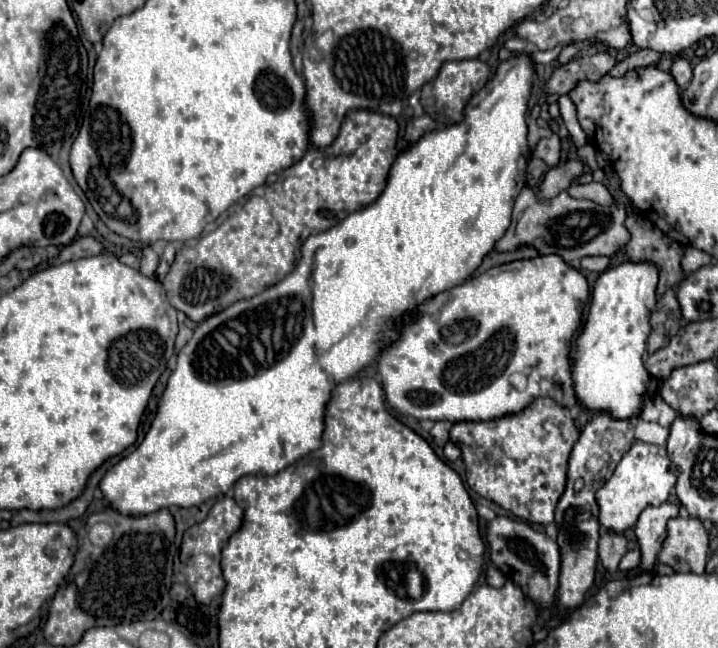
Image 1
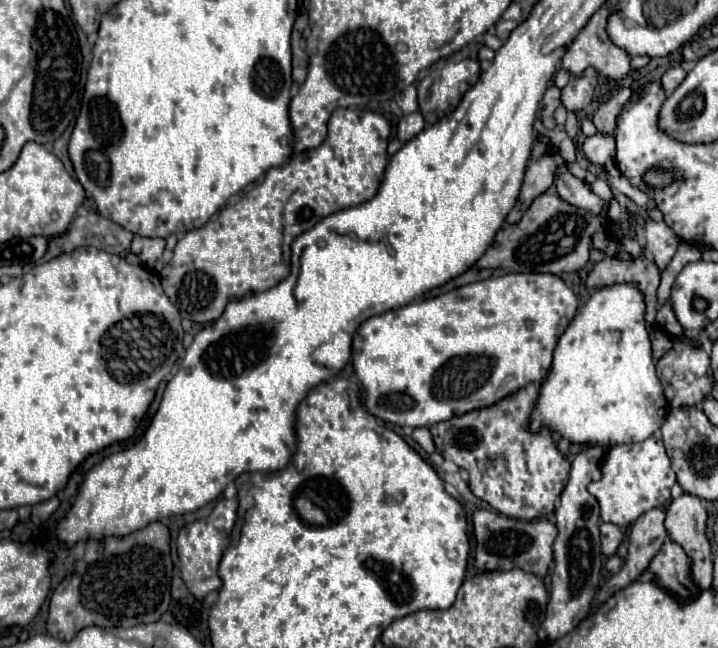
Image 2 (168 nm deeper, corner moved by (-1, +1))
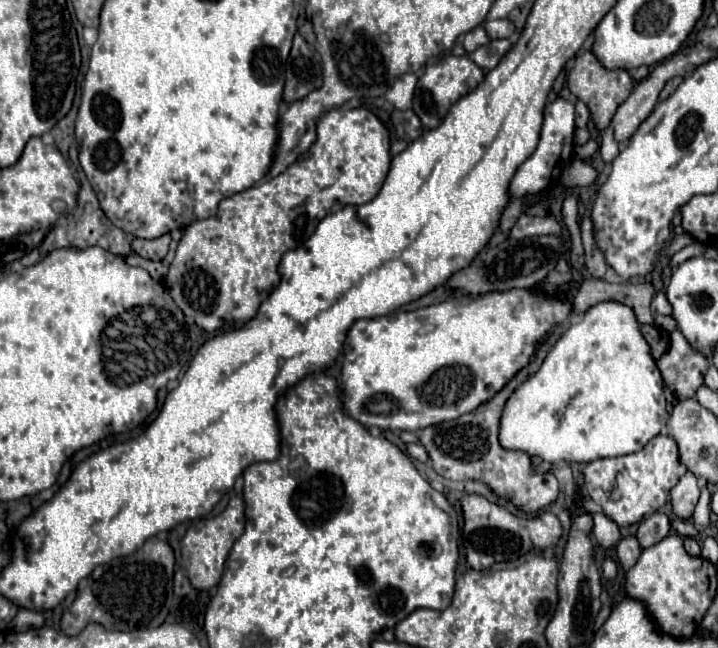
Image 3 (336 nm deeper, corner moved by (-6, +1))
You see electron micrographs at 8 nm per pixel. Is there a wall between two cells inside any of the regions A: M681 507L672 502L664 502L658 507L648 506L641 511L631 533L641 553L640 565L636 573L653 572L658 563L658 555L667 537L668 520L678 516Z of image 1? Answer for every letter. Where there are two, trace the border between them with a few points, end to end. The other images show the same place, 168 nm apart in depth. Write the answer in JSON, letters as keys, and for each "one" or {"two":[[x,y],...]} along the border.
{"A":"one"}

